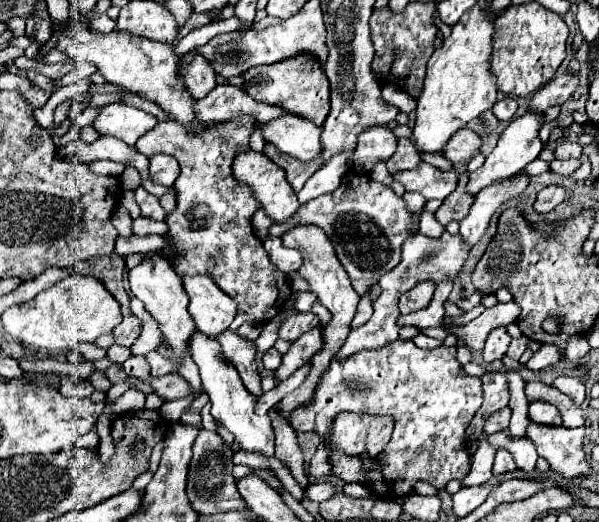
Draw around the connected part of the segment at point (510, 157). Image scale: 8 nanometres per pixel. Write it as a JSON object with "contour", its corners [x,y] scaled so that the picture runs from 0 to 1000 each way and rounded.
{"contour":[[[876,216],[873,224],[853,232],[850,243],[840,251],[840,259],[836,259],[830,282],[823,285],[823,293],[813,301],[810,316],[800,328],[783,331],[783,347],[780,347],[776,366],[793,377],[793,370],[810,362],[813,354],[823,354],[826,347],[840,347],[840,343],[866,331],[886,308],[893,308],[900,289],[903,289],[903,282],[907,282],[907,274],[896,266],[896,251],[903,243],[903,236],[900,236],[903,228],[907,228],[907,220],[900,220],[900,216]]]}

